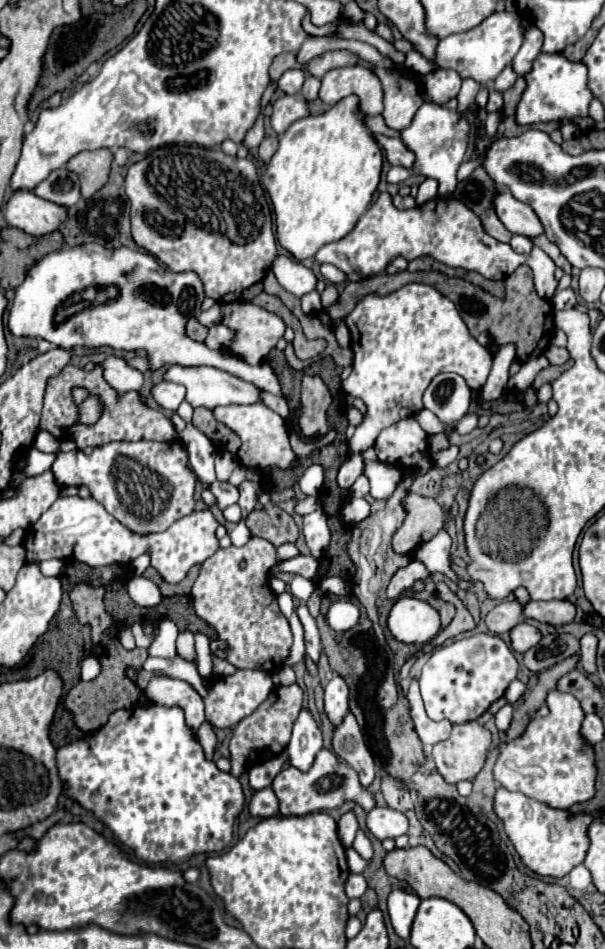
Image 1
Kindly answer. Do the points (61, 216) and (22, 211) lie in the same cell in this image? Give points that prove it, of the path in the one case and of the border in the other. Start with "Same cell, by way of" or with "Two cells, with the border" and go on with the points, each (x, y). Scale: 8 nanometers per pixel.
Same cell, by way of (41, 210)

